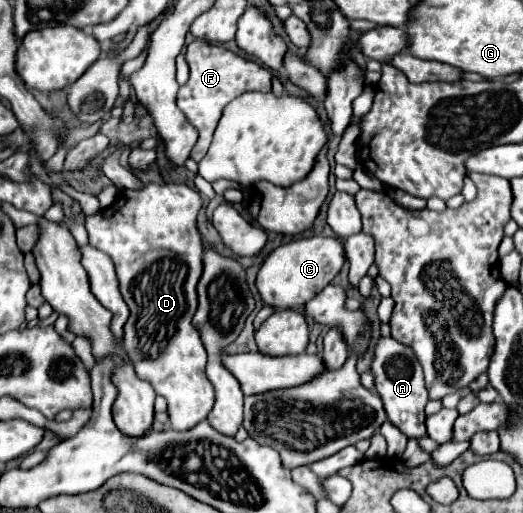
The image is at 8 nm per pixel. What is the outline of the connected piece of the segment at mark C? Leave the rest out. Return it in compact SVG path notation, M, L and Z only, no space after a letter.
M316 235L284 243L264 259L256 275L256 289L260 301L274 309L294 309L298 305L304 305L334 279L342 263L344 263L342 239L328 239Z

